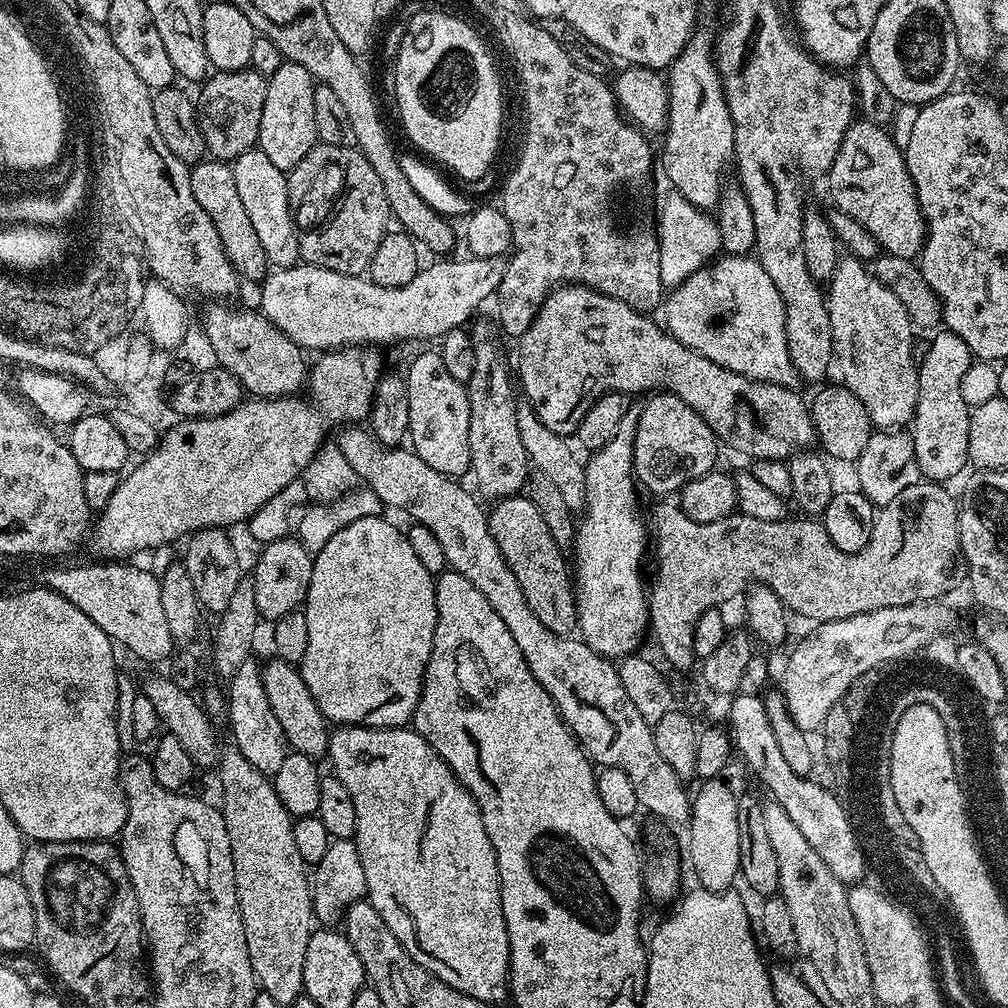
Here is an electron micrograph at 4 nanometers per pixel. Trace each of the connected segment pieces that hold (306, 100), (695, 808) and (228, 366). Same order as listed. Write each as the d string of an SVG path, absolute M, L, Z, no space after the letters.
M284 62L272 76L267 77L267 82L258 147L266 158L270 158L270 162L274 162L274 166L278 166L278 170L287 174L318 143L314 126L314 90L317 81L304 67Z
M708 778L703 781L704 784L701 786L697 792L694 792L692 796L692 814L690 817L690 827L687 829L688 832L688 848L692 851L692 868L696 871L696 876L698 879L699 887L705 888L706 890L710 890L711 892L727 892L729 889L733 887L732 884L735 880L738 880L740 876L740 827L738 826L738 806L736 805L736 801L738 799L737 793L732 793L730 789L727 788L726 785L723 784L723 779L720 778Z
M212 302L204 312L203 332L210 340L210 345L217 355L217 365L225 368L243 386L245 393L252 398L277 400L279 396L290 396L299 393L305 387L306 377L310 371L309 361L304 361L305 349L300 348L285 332L278 330L274 322L265 318L259 310L251 312L248 308L231 308L228 302Z

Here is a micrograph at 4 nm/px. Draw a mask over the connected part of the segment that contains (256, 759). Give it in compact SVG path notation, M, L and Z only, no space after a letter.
M255 659L242 662L242 666L238 666L238 670L232 675L232 679L227 681L226 717L228 716L228 724L232 727L231 743L240 751L242 758L246 758L246 762L250 762L250 766L254 766L254 770L272 778L282 767L282 762L287 761L290 749L286 742L286 734L282 734L282 726L278 723L278 717L275 716L274 710L270 710L270 698L266 698L264 674L261 665L259 663L256 665L256 663Z

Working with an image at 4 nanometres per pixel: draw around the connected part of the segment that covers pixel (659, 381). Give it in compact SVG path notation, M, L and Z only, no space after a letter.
M571 283L556 288L538 310L530 330L526 330L526 334L518 340L518 386L523 399L549 430L554 430L554 434L565 438L575 433L582 418L586 418L586 410L590 410L596 399L607 392L648 394L653 390L663 390L682 398L682 402L686 402L690 410L697 412L706 426L710 426L721 445L729 444L730 447L752 456L753 461L787 461L793 454L803 453L811 449L808 448L811 444L817 443L809 405L798 393L792 392L796 390L782 384L751 380L728 372L722 366L710 362L710 358L675 340L652 319L651 315L635 312L630 306L626 306L626 302L618 302L618 298L610 298L585 284Z

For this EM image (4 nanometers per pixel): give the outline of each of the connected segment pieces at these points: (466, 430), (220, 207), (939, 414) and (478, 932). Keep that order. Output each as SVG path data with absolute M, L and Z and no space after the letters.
M439 351L420 352L406 371L408 393L410 394L410 426L407 439L411 451L426 462L438 474L453 478L469 475L470 458L470 402L465 385L458 382L446 370Z
M215 158L201 160L190 171L190 186L194 190L194 198L198 198L198 206L202 206L202 210L210 216L210 222L214 222L214 230L218 230L226 258L230 258L237 276L245 281L263 281L270 272L266 250L262 250L262 242L258 242L258 234L242 206L231 163Z
M947 330L936 334L928 340L926 358L918 364L917 408L910 423L910 435L921 477L928 482L949 482L970 464L970 404L964 401L964 379L974 357L958 334Z
M340 726L328 737L327 759L332 760L331 771L346 786L350 799L354 802L354 811L358 817L355 842L358 854L362 858L362 870L366 870L366 886L368 887L366 899L368 903L382 914L382 922L390 926L394 938L402 942L404 949L430 974L434 974L446 986L466 994L470 998L478 998L490 1006L496 1006L510 996L510 981L508 967L510 966L510 938L506 930L506 918L502 914L502 894L500 893L500 875L498 874L498 862L494 854L494 846L486 834L486 826L482 822L482 814L474 802L472 795L465 790L460 779L450 770L448 763L440 757L411 727L403 728L365 728L363 726Z

